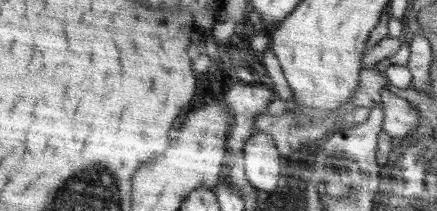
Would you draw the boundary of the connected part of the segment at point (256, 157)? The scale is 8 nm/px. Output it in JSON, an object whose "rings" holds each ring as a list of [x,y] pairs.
{"rings":[[[253,134],[246,141],[242,152],[244,174],[253,187],[272,192],[282,183],[284,159],[271,135]]]}

